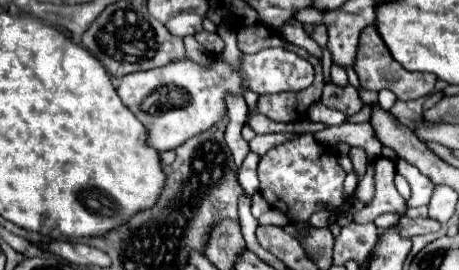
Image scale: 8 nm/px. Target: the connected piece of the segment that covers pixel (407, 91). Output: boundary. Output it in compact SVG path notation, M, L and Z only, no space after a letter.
M368 26L362 34L360 34L360 48L358 48L358 56L356 56L356 64L354 70L360 78L362 88L366 90L382 90L388 88L396 94L398 100L416 100L420 96L428 96L434 90L434 82L436 76L434 74L422 74L422 72L408 72L406 68L402 68L390 54L390 50L386 48L384 40L380 38L376 26Z

